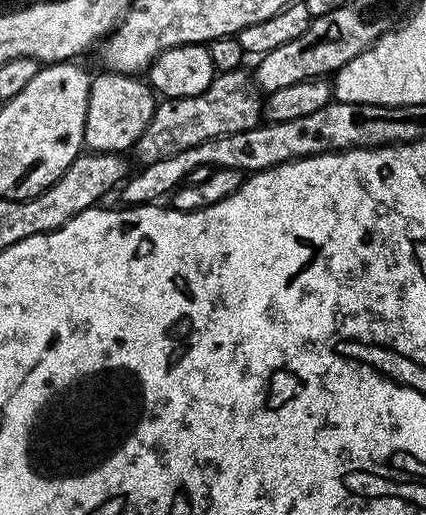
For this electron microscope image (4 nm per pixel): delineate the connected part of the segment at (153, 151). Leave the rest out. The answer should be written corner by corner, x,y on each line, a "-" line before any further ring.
238,70
214,75
211,86
207,86
203,94
174,100
162,99
153,112
147,130
143,130
143,134
137,139
136,163
144,166
156,160
171,158
171,154
191,150
191,146
199,146
199,142
207,142
207,138
251,130
263,120
263,104
259,96
257,100
256,95
258,93
251,83
250,73
248,76
245,70

